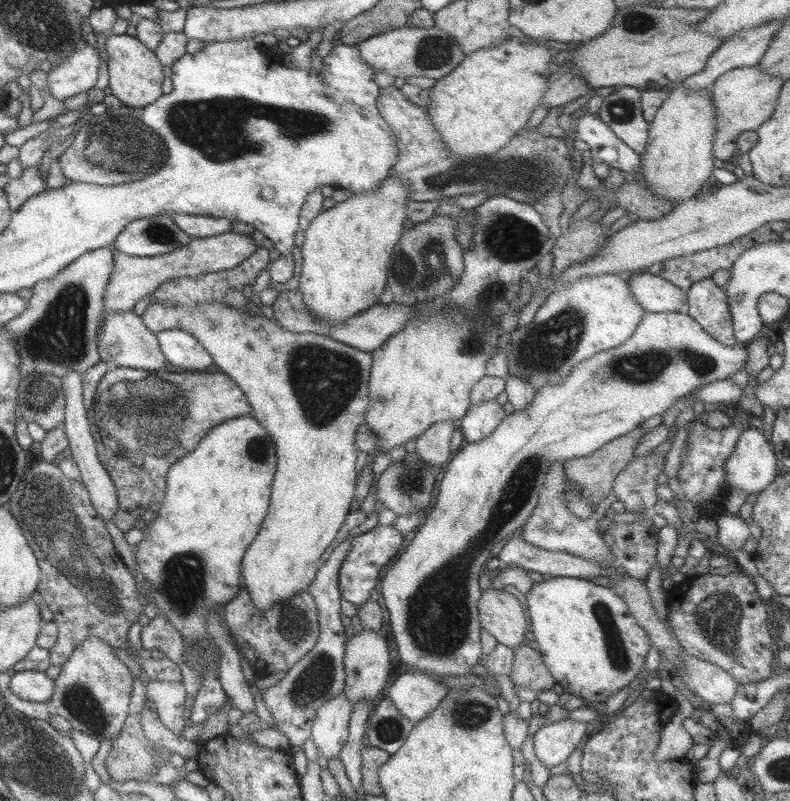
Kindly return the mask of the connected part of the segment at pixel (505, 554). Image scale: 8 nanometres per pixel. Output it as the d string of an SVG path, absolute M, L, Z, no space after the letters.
M514 536L503 544L497 554L501 566L514 564L515 567L529 572L539 572L547 577L569 577L587 580L592 576L603 576L603 569L591 560L561 552L549 552L524 544Z

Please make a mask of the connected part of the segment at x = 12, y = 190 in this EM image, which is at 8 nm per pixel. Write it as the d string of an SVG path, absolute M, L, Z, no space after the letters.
M39 165L25 168L19 178L8 178L3 192L8 202L8 209L15 212L27 198L43 192L46 187L39 173Z

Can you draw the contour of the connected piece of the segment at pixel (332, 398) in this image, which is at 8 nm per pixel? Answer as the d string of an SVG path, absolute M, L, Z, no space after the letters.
M149 303L141 313L142 323L153 334L171 328L189 332L211 356L219 372L227 375L243 392L251 416L267 431L275 451L275 472L270 485L266 516L259 531L247 546L240 563L241 580L258 612L269 609L275 601L307 590L319 568L319 557L335 538L350 512L357 472L353 436L367 410L371 355L351 348L326 335L283 329L274 319L267 319L247 309L225 303L203 303L199 307Z

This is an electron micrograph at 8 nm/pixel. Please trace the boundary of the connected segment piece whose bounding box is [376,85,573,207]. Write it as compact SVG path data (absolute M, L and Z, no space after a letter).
M394 85L384 88L379 87L376 107L380 117L387 123L391 133L395 136L397 146L397 156L395 156L395 162L391 166L388 176L399 179L407 187L407 198L413 202L429 202L443 196L493 192L493 194L507 196L511 200L517 200L533 207L533 203L537 198L551 190L555 180L562 187L567 182L567 178L572 175L571 154L566 148L566 142L563 139L541 136L537 133L536 128L527 130L525 133L521 131L513 136L507 142L507 145L503 146L503 149L495 151L492 155L479 155L479 157L469 160L455 157L445 147L441 136L439 136L435 126L431 123L431 119L429 119L426 108L419 107L411 103L409 99L405 99L403 93L399 90L400 88L396 88Z

